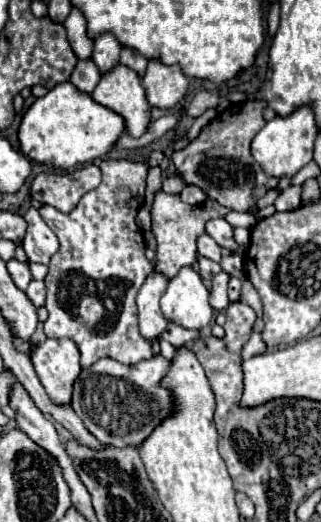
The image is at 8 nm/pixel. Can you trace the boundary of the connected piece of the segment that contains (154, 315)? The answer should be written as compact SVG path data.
M152 271L136 297L140 335L148 341L154 341L156 337L160 337L168 327L168 321L164 321L164 315L160 309L160 297L164 295L166 285L168 285L168 279L162 273Z

